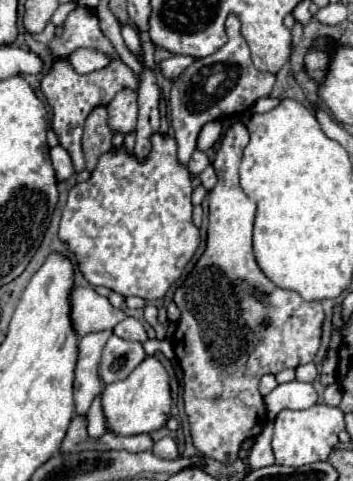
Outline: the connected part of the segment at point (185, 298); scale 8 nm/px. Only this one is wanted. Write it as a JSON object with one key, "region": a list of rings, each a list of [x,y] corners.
{"region":[[[233,123],[221,139],[221,147],[213,161],[219,181],[213,191],[209,191],[207,247],[173,297],[181,311],[181,319],[177,321],[171,343],[183,371],[183,403],[191,427],[191,439],[203,457],[211,457],[227,465],[237,459],[241,443],[257,437],[265,427],[263,421],[267,421],[267,411],[263,399],[259,399],[259,379],[267,373],[279,373],[289,367],[311,363],[321,343],[321,325],[325,319],[319,301],[309,303],[295,291],[285,289],[277,289],[275,293],[275,285],[265,277],[253,257],[251,231],[255,221],[255,203],[239,187],[239,163],[247,143],[249,133],[243,123]]]}

